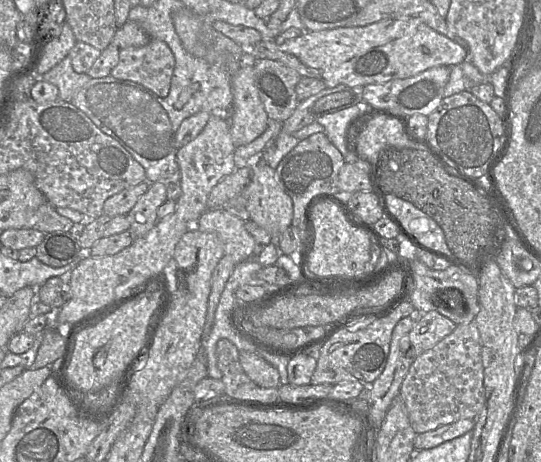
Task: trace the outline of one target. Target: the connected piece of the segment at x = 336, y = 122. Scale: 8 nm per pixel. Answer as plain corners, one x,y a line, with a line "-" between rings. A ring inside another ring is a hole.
362,100
362,102
356,105
325,113
316,120
324,127
324,133
341,152
347,163
353,163
359,158
356,151
349,150
347,141
348,129
357,119
358,125
362,127
363,122
375,112
373,108
368,106
369,105

